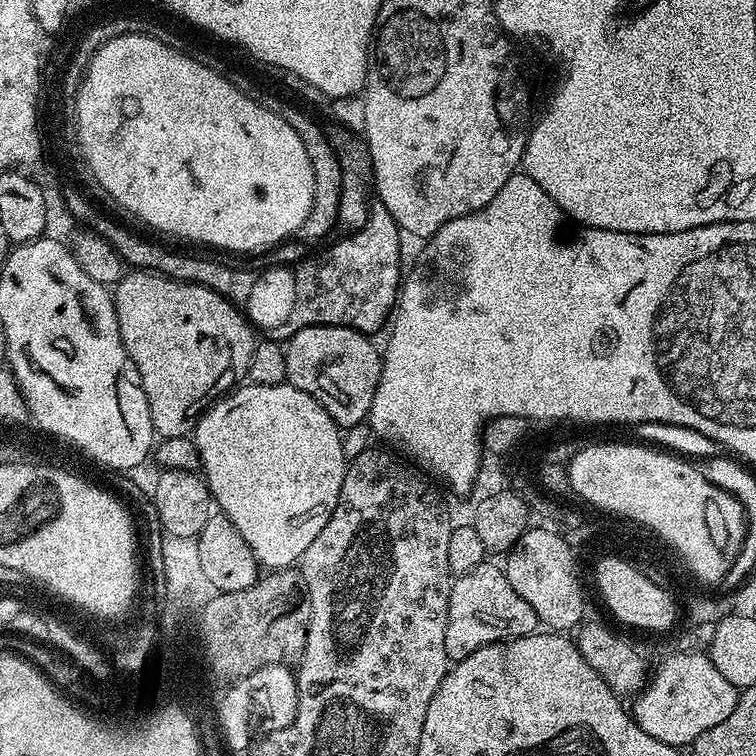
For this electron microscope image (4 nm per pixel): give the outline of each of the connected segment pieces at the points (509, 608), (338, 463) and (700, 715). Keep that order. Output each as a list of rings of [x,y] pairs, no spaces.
[[[485,562],[464,576],[452,581],[450,606],[446,622],[446,654],[449,661],[465,660],[474,650],[487,644],[516,640],[519,636],[531,636],[537,631],[538,621],[530,602],[510,586],[503,567],[499,563]]]
[[[287,382],[282,384],[241,383],[231,392],[221,395],[212,407],[196,421],[194,441],[200,456],[199,467],[202,469],[204,481],[212,491],[215,507],[223,512],[226,518],[230,518],[230,522],[234,522],[238,534],[242,534],[242,538],[246,538],[250,550],[256,556],[257,564],[265,569],[279,570],[293,567],[306,554],[306,546],[310,546],[310,542],[314,542],[314,538],[318,538],[322,526],[326,526],[326,522],[338,502],[338,494],[342,490],[344,481],[346,456],[344,460],[344,444],[340,441],[340,435],[342,435],[342,429],[340,425],[332,421],[328,411],[317,400],[310,398],[310,394],[306,394],[306,390],[298,390],[293,384]]]
[[[677,650],[673,656],[668,656],[660,665],[655,665],[650,679],[643,688],[640,689],[636,700],[630,704],[632,719],[650,738],[658,738],[658,742],[675,744],[677,746],[690,746],[700,737],[703,732],[710,730],[710,726],[718,726],[718,722],[724,721],[734,710],[738,690],[726,678],[722,678],[722,673],[718,671],[718,666],[714,666],[712,657],[707,651],[686,652]]]

